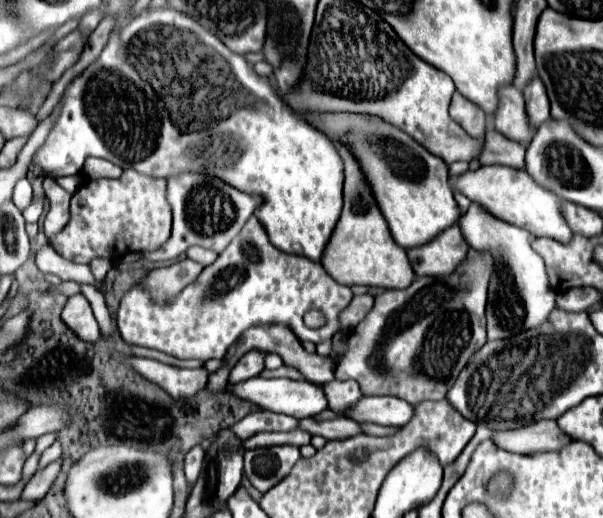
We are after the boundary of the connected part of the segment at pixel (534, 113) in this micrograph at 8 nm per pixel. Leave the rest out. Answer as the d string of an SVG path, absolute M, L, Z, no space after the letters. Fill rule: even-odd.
M534 78L532 84L524 88L524 100L526 100L526 112L528 112L528 122L538 128L542 122L550 118L550 102L546 96L544 84Z

